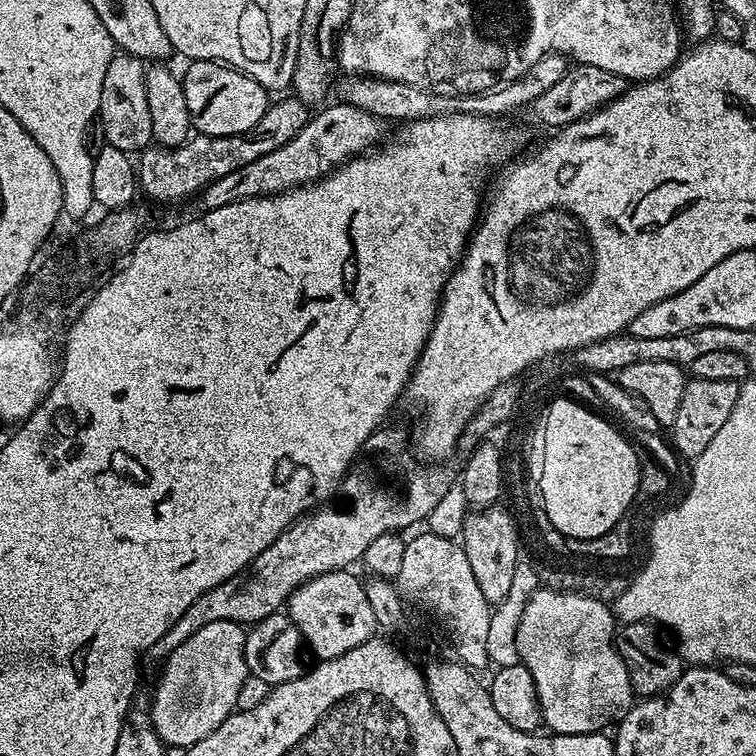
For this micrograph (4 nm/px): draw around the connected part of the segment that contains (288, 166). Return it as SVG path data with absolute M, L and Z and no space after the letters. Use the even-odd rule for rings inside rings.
M343 102L326 107L321 107L317 116L315 113L308 119L306 126L302 126L302 130L298 130L298 134L294 134L294 138L290 138L286 146L278 146L278 150L262 154L262 158L250 162L250 166L230 170L230 174L222 174L222 178L210 182L199 193L199 207L209 212L218 210L218 206L230 206L230 202L242 202L255 196L275 196L278 192L299 188L301 184L310 184L335 172L353 156L369 151L370 146L381 139L382 121L379 116Z

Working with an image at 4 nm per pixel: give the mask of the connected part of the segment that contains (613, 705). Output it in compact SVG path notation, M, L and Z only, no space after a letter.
M543 586L537 587L535 593L526 602L525 612L522 614L521 624L518 632L518 644L520 649L520 659L530 670L532 681L536 687L536 697L540 703L540 718L543 727L549 733L557 736L569 736L570 734L586 734L587 732L599 732L607 729L607 724L619 721L625 714L632 709L634 703L634 693L630 686L630 674L622 662L622 658L616 653L616 633L618 631L618 621L613 609L603 604L603 599L597 598L592 594L582 592L556 592L553 589Z

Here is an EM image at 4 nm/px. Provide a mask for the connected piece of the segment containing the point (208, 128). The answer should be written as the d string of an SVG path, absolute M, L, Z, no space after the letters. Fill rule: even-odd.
M194 60L182 72L186 94L186 110L190 110L192 127L202 136L229 136L242 134L266 114L270 93L253 76L230 68L218 60Z

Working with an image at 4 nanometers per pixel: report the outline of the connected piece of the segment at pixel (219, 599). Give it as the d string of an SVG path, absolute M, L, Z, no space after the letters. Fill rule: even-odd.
M377 430L368 439L367 447L373 448L376 456L371 450L365 451L357 456L356 461L350 465L348 473L344 475L344 483L340 486L339 495L344 496L344 500L348 504L325 502L297 518L285 532L278 534L278 538L274 538L274 542L270 542L270 546L266 546L266 550L262 550L262 554L258 554L258 558L254 558L254 562L249 564L244 571L239 572L234 578L226 578L226 582L214 586L214 590L206 590L206 594L202 594L202 598L198 598L198 602L190 602L186 614L182 614L182 618L178 618L178 622L171 624L166 630L166 634L162 638L158 638L158 642L154 642L154 646L150 646L150 650L146 654L147 659L152 659L156 666L163 665L169 654L178 646L182 646L182 642L186 642L186 638L190 638L198 630L210 626L210 622L234 622L241 626L257 624L262 618L281 611L287 605L288 598L294 589L299 588L307 580L313 580L315 576L321 576L327 572L351 569L355 560L356 563L363 561L366 546L370 546L370 542L374 542L374 538L399 533L404 530L400 528L408 528L411 524L418 523L419 520L420 523L427 521L434 506L441 502L446 493L451 490L454 479L444 469L444 466L400 468L400 436L396 432L384 431ZM376 464L380 467L382 479L404 480L404 492L376 492Z

